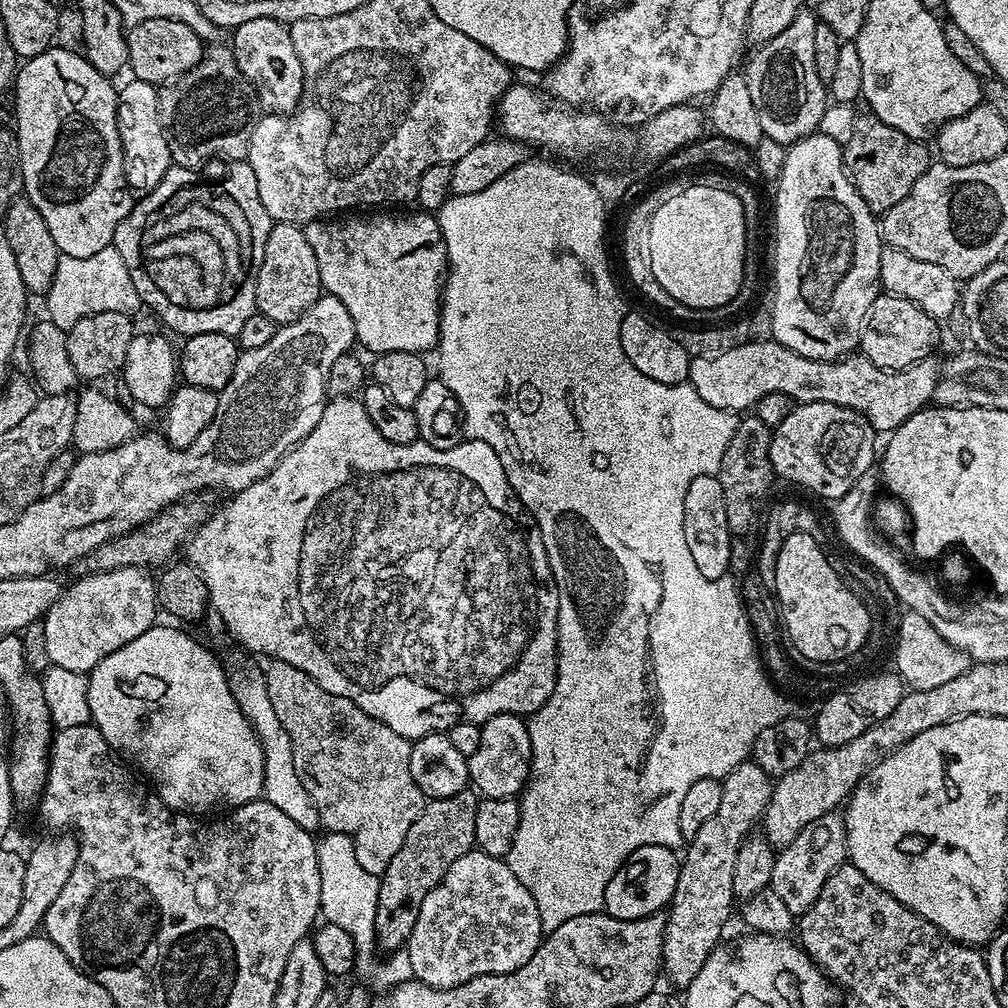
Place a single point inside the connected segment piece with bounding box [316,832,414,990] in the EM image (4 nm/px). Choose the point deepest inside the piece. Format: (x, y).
(349, 895)

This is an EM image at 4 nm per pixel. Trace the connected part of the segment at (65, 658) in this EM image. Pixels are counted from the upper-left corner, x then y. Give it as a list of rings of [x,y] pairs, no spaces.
[[[119,568],[105,572],[89,572],[79,577],[77,584],[72,584],[61,593],[54,606],[43,616],[46,630],[46,654],[49,665],[62,670],[74,670],[85,674],[91,672],[102,658],[122,650],[126,642],[134,642],[138,634],[146,634],[157,623],[158,601],[156,598],[157,581],[148,577],[142,568]]]

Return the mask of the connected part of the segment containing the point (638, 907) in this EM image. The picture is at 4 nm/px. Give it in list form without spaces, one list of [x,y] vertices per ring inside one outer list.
[[[642,846],[630,853],[610,878],[604,895],[603,911],[623,920],[663,913],[672,902],[679,873],[680,860],[673,849],[666,846]]]

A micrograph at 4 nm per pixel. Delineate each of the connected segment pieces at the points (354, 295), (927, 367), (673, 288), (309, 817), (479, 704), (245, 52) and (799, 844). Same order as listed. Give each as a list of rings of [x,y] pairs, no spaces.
[[[376,210],[373,216],[352,214],[347,218],[311,220],[303,225],[306,242],[314,249],[314,258],[318,258],[321,289],[346,306],[350,318],[354,318],[356,344],[369,348],[372,354],[394,350],[428,354],[440,343],[440,301],[444,277],[448,275],[446,242],[433,213],[404,211],[408,210],[397,211],[400,213],[395,216],[392,210]]]
[[[752,338],[748,343],[735,346],[732,350],[714,357],[691,357],[687,383],[692,384],[694,390],[698,390],[698,398],[703,398],[710,402],[710,406],[718,406],[727,412],[747,413],[755,409],[756,403],[766,398],[766,394],[777,392],[786,394],[793,402],[802,404],[834,402],[834,406],[846,406],[862,414],[862,418],[866,418],[866,422],[870,422],[870,426],[878,434],[890,434],[895,428],[902,426],[906,418],[910,418],[915,412],[921,412],[933,403],[942,371],[941,361],[936,359],[935,355],[930,355],[922,362],[914,362],[905,368],[893,370],[874,366],[874,362],[870,362],[863,354],[849,354],[839,360],[811,360],[802,354],[794,354],[794,350],[782,346],[777,340]]]
[[[693,186],[670,202],[663,203],[650,221],[647,242],[649,268],[655,287],[666,290],[678,304],[688,308],[705,310],[726,306],[743,286],[743,264],[747,248],[747,224],[742,204],[725,190],[713,187]]]
[[[248,664],[245,668],[231,669],[228,672],[228,684],[232,687],[232,693],[242,714],[252,723],[264,751],[264,796],[271,804],[278,806],[282,814],[294,818],[298,826],[315,829],[320,823],[318,810],[295,773],[290,734],[282,730],[282,722],[278,722],[278,714],[274,714],[274,706],[270,706],[270,698],[266,694],[264,668],[255,668],[254,665]]]
[[[334,396],[325,403],[322,410],[322,418],[318,418],[318,426],[310,430],[308,437],[301,444],[296,444],[286,455],[281,458],[258,482],[246,486],[241,492],[235,493],[232,500],[225,508],[220,508],[211,513],[208,519],[188,537],[186,545],[187,563],[192,564],[202,574],[202,578],[208,587],[209,605],[220,615],[227,635],[232,635],[244,648],[249,648],[252,652],[261,652],[264,658],[290,662],[298,670],[310,677],[315,684],[322,686],[330,694],[338,694],[338,698],[350,698],[359,708],[370,718],[390,726],[394,734],[402,734],[407,740],[417,740],[430,732],[447,733],[449,728],[455,724],[485,724],[490,718],[498,714],[514,714],[521,718],[527,718],[541,708],[550,698],[550,694],[556,685],[556,615],[558,614],[559,593],[556,590],[556,583],[552,580],[550,562],[546,558],[546,550],[542,546],[542,534],[536,529],[536,522],[531,514],[524,508],[524,504],[516,495],[508,481],[506,470],[502,462],[498,462],[498,454],[486,446],[486,442],[469,440],[467,438],[460,441],[458,446],[450,450],[434,450],[434,446],[417,442],[414,444],[395,444],[386,442],[382,434],[378,434],[378,429],[374,427],[374,422],[370,422],[370,414],[366,414],[363,399],[356,396]]]
[[[253,18],[231,29],[230,36],[230,47],[238,62],[238,70],[242,70],[254,86],[261,109],[277,116],[287,116],[294,111],[302,98],[304,75],[302,62],[298,62],[298,54],[294,51],[291,31],[274,18]]]
[[[827,812],[800,831],[794,842],[776,852],[770,887],[774,894],[778,894],[778,898],[782,898],[786,910],[790,910],[793,917],[798,918],[806,910],[810,910],[810,906],[814,906],[818,894],[822,892],[822,886],[826,884],[826,878],[830,878],[830,874],[834,874],[834,870],[845,863],[847,854],[843,815]]]

